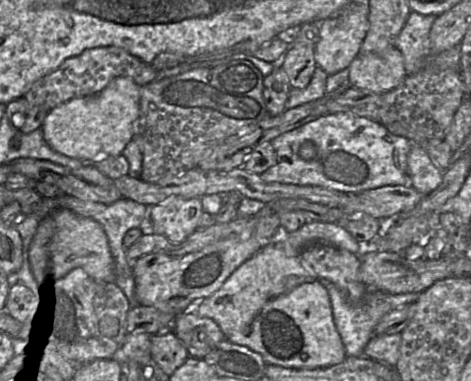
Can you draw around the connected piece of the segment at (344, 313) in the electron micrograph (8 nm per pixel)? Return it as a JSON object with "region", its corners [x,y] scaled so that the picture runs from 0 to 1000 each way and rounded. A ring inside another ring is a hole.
{"region":[[[684,730],[675,735],[694,761],[705,811],[707,843],[730,906],[735,934],[749,937],[771,934],[779,900],[794,882],[798,853],[820,822],[860,801],[873,801],[885,787],[892,772],[860,769],[837,774],[809,764],[781,764],[777,756],[777,769],[771,785],[760,795],[745,795],[705,740]]]}

